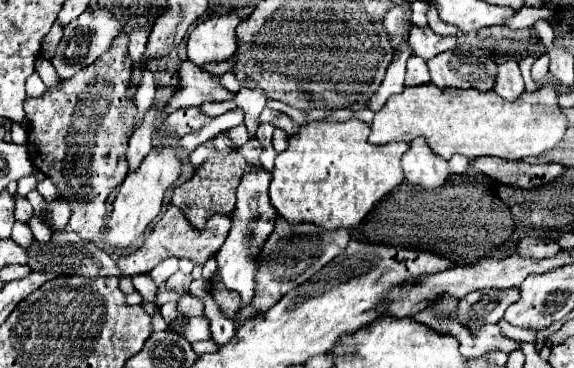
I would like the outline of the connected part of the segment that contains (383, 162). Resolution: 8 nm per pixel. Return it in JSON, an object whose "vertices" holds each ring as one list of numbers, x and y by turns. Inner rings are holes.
{"vertices":[[347,120,337,124,311,122,307,126,301,126,299,134,289,138,289,148,277,154,275,158,273,180,269,186,269,196,275,210,289,224,311,222,311,224,319,224,319,228,325,230,357,228,365,220,365,216,375,208,375,204,403,182,401,156,409,150,409,144,405,142,373,146,367,142,369,132,371,128,361,120]]}

